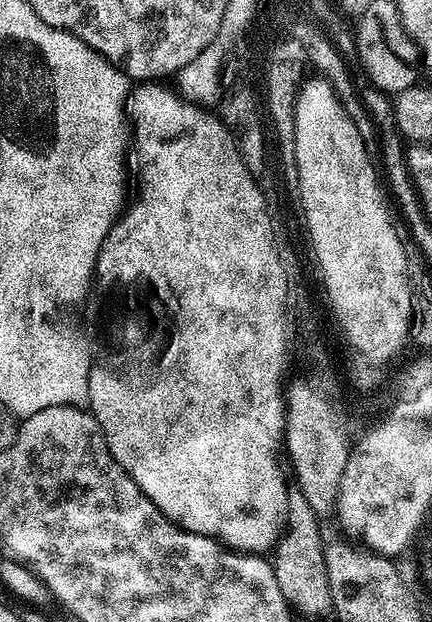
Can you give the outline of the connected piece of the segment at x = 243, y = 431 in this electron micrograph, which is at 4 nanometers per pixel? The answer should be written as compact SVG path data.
M138 83L129 90L126 101L126 116L129 124L132 126L132 161L138 164L138 197L139 201L134 206L127 208L125 212L118 218L118 229L114 229L114 233L110 233L110 241L106 241L106 249L100 249L98 252L98 262L100 263L100 275L98 277L134 277L134 265L138 265L138 269L158 269L158 273L166 273L166 277L170 277L170 281L174 281L174 289L178 289L178 293L182 293L182 322L178 326L182 328L182 341L178 341L178 349L186 349L186 357L178 357L178 365L174 365L174 373L163 373L162 378L156 383L154 389L147 391L146 389L127 388L126 384L120 383L115 377L110 377L100 371L90 371L89 389L88 389L88 412L96 419L96 423L102 432L102 438L106 441L108 451L112 455L112 459L116 459L119 467L125 471L129 477L134 480L136 487L140 487L140 491L144 491L144 495L148 495L148 499L152 499L152 503L156 503L156 507L161 511L173 525L180 526L181 529L187 529L190 533L196 535L204 535L211 537L214 541L219 541L228 549L234 550L235 553L252 553L255 555L265 554L267 551L273 550L277 545L286 528L286 508L288 507L288 484L286 485L286 477L288 481L288 473L282 470L282 461L284 453L284 434L286 431L286 416L282 414L282 406L279 405L278 397L278 379L283 368L287 365L284 353L284 314L283 314L283 279L282 270L278 266L275 258L275 248L271 246L270 225L268 220L272 218L271 211L266 210L268 197L262 193L261 188L254 181L252 175L246 168L244 159L241 158L241 151L238 149L238 143L234 133L227 128L225 121L221 116L208 113L201 104L194 104L189 100L183 99L173 88L165 89L162 83Z

